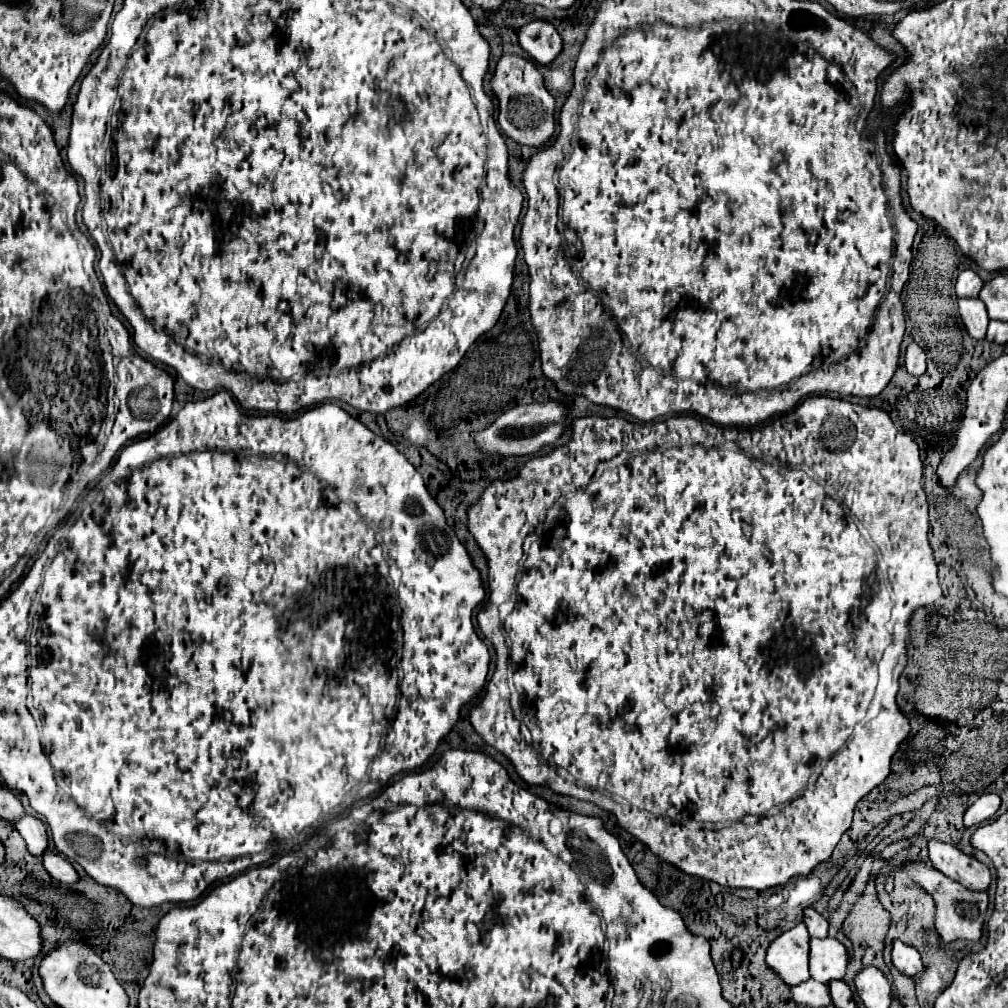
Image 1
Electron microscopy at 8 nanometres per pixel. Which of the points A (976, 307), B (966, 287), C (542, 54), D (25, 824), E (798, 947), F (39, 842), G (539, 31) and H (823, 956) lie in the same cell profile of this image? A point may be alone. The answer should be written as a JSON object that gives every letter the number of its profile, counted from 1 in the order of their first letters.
{"A":1,"B":2,"C":3,"D":4,"E":5,"F":4,"G":3,"H":6}

